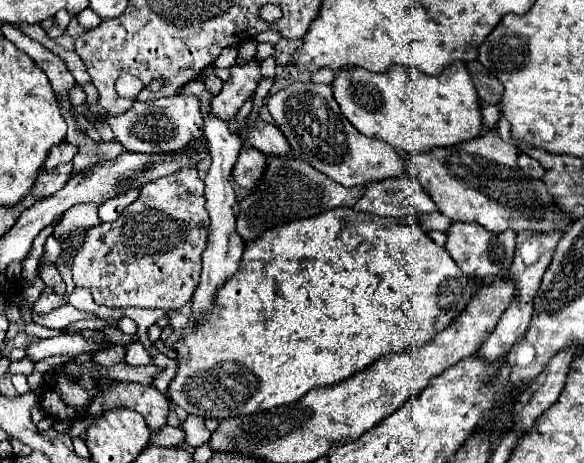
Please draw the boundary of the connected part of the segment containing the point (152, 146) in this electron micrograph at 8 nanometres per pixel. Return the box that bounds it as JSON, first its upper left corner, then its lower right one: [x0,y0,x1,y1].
[106,96,202,154]

